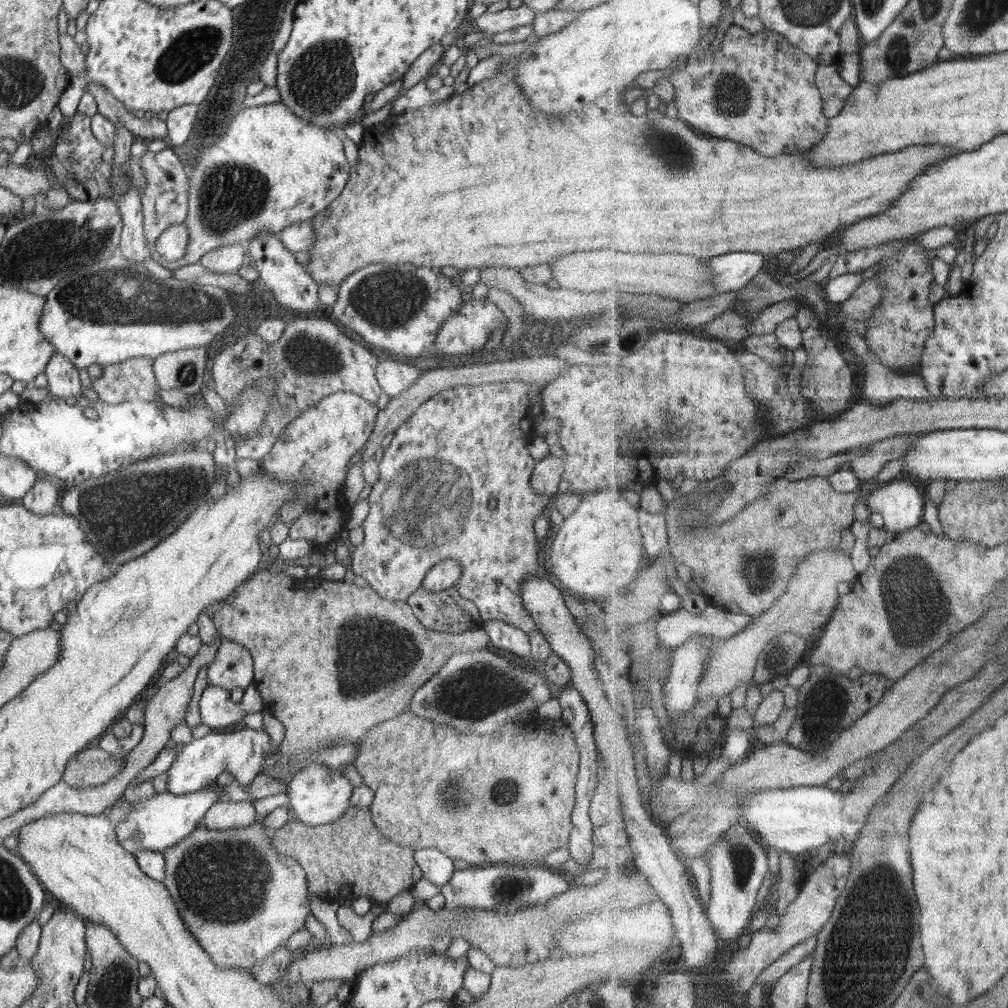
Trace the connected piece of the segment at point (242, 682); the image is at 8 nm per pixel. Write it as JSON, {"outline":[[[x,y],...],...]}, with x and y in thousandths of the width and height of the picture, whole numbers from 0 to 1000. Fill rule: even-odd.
{"outline":[[[219,632],[213,654],[205,663],[206,680],[230,686],[252,679],[252,656],[249,647],[239,639]]]}

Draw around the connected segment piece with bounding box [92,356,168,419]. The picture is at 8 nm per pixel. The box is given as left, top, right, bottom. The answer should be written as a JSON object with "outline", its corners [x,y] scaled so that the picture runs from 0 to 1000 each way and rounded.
{"outline":[[[134,353],[115,361],[102,362],[99,373],[91,377],[91,385],[99,397],[105,397],[107,401],[139,397],[143,416],[143,403],[147,399],[157,399],[157,407],[159,402],[167,403],[167,400],[157,396],[159,386],[154,377],[152,359],[149,354]]]}

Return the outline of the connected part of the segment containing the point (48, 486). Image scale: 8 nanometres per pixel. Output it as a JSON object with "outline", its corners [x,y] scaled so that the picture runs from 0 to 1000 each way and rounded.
{"outline":[[[47,471],[47,474],[37,474],[35,481],[23,494],[23,501],[34,508],[34,511],[48,511],[55,507],[63,486],[58,480],[58,473]]]}

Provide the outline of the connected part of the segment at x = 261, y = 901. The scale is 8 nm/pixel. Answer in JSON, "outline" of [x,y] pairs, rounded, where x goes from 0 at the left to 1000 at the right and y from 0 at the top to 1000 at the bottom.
{"outline":[[[255,809],[250,819],[244,821],[232,821],[232,822],[208,822],[204,819],[197,819],[192,822],[185,831],[182,831],[179,835],[164,841],[162,849],[164,850],[164,868],[160,873],[165,881],[170,886],[171,893],[177,902],[177,907],[181,910],[186,922],[192,928],[192,931],[196,934],[196,937],[206,945],[206,948],[212,953],[212,956],[220,958],[220,960],[232,960],[242,959],[248,961],[256,954],[261,953],[264,949],[267,949],[274,941],[280,939],[281,937],[292,927],[302,921],[302,913],[308,904],[307,900],[307,887],[305,880],[305,868],[304,863],[298,860],[298,855],[288,850],[282,850],[276,848],[271,842],[269,836],[269,830],[264,825],[264,821],[261,819],[262,810]]]}

